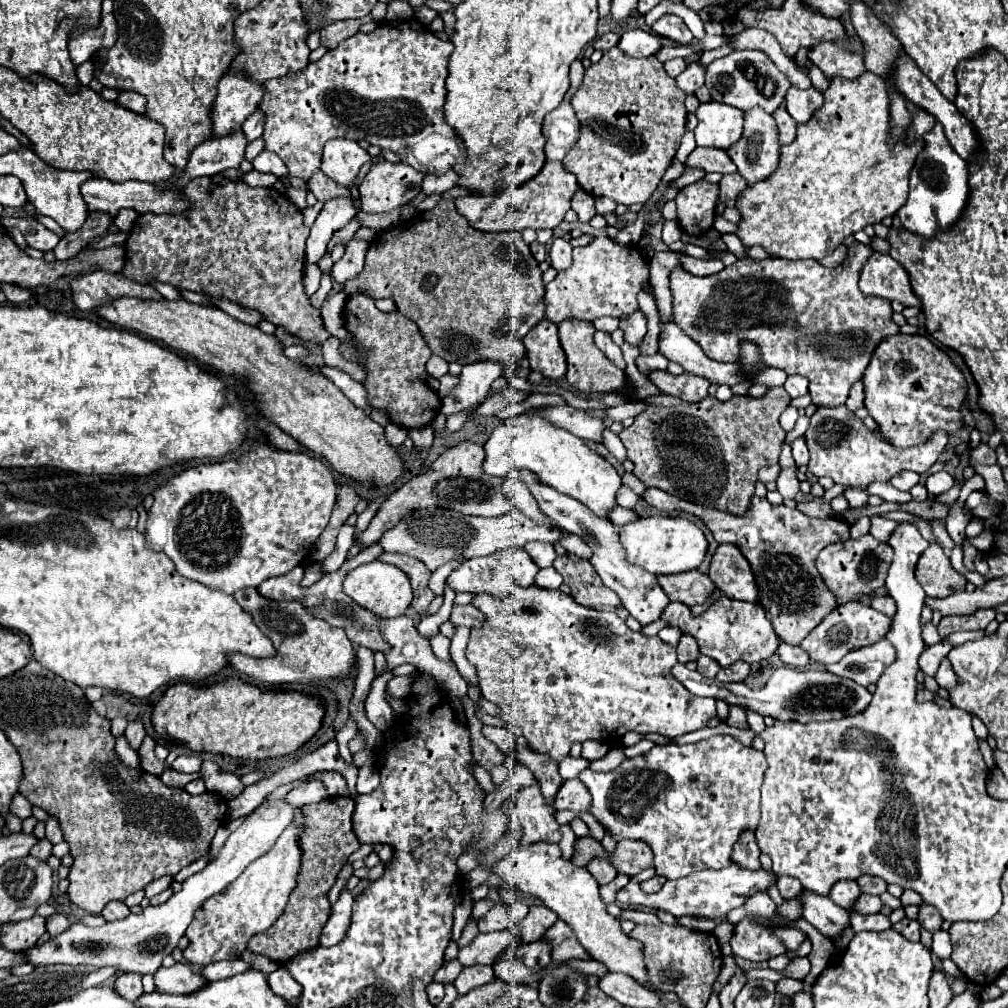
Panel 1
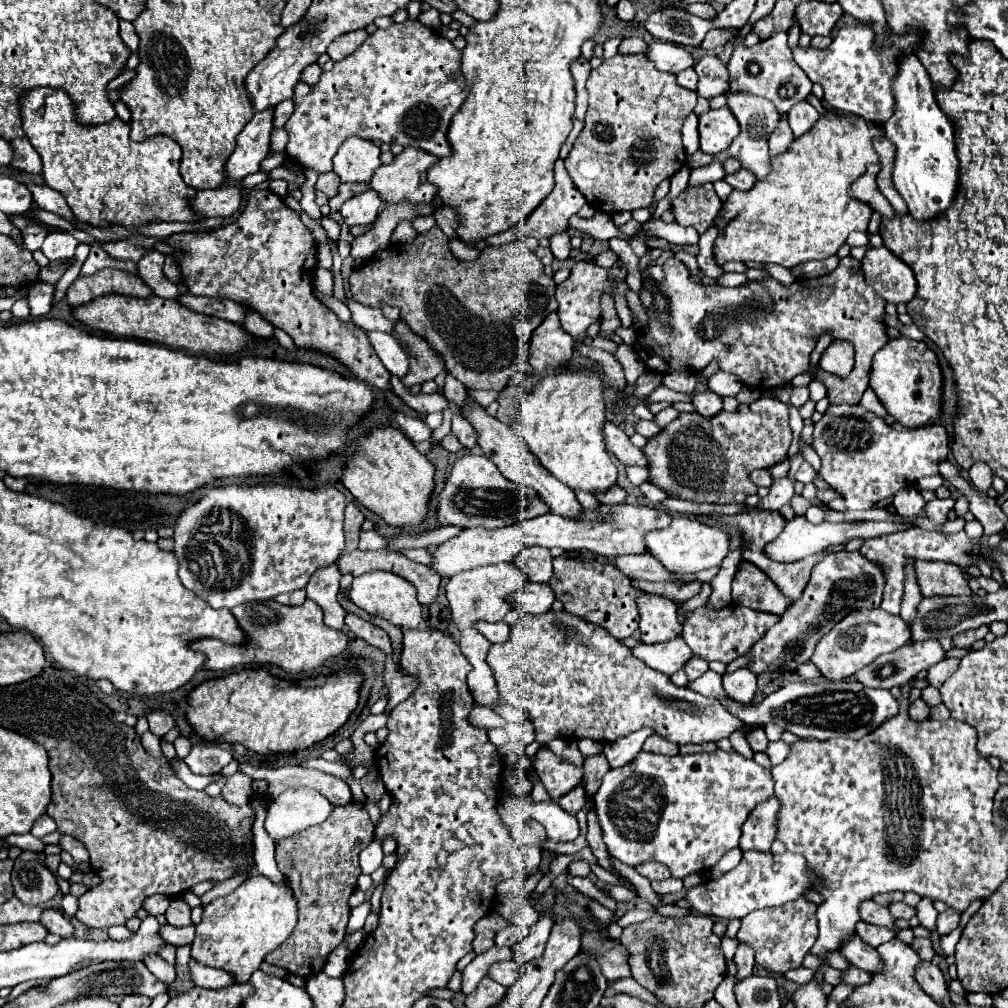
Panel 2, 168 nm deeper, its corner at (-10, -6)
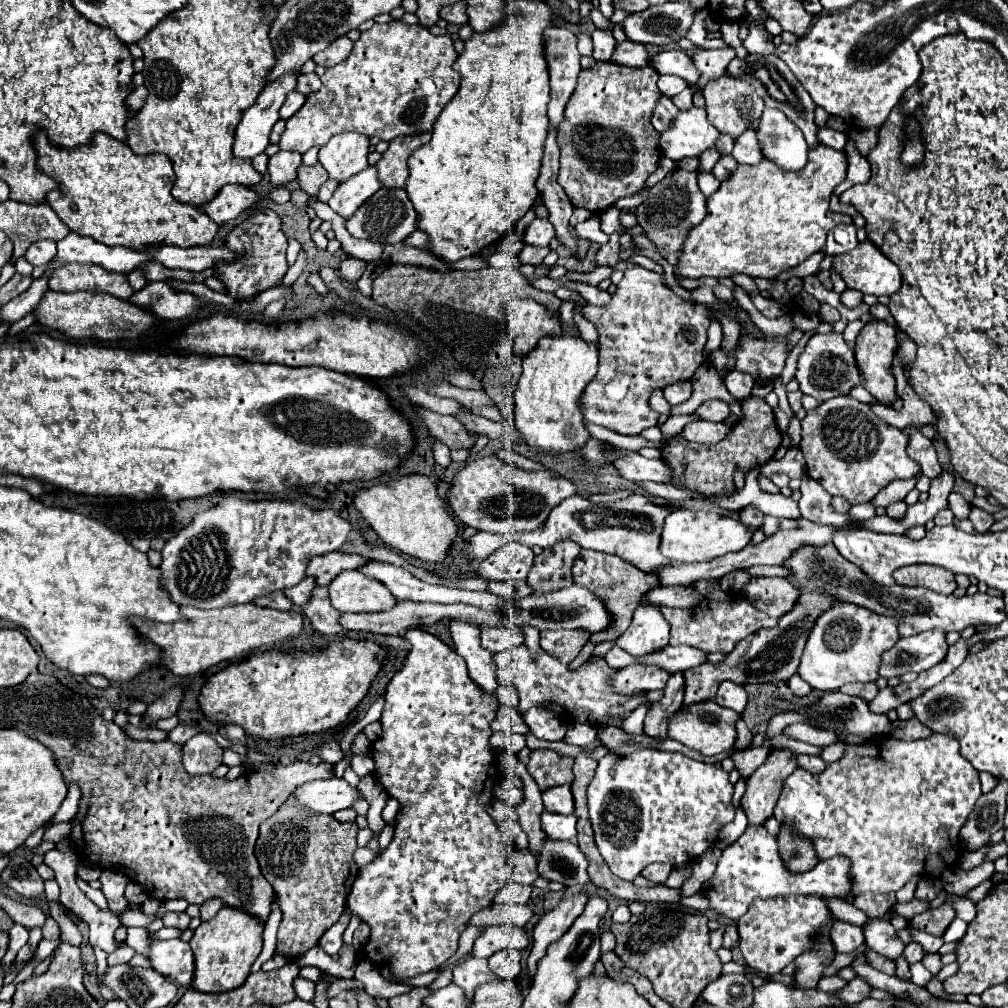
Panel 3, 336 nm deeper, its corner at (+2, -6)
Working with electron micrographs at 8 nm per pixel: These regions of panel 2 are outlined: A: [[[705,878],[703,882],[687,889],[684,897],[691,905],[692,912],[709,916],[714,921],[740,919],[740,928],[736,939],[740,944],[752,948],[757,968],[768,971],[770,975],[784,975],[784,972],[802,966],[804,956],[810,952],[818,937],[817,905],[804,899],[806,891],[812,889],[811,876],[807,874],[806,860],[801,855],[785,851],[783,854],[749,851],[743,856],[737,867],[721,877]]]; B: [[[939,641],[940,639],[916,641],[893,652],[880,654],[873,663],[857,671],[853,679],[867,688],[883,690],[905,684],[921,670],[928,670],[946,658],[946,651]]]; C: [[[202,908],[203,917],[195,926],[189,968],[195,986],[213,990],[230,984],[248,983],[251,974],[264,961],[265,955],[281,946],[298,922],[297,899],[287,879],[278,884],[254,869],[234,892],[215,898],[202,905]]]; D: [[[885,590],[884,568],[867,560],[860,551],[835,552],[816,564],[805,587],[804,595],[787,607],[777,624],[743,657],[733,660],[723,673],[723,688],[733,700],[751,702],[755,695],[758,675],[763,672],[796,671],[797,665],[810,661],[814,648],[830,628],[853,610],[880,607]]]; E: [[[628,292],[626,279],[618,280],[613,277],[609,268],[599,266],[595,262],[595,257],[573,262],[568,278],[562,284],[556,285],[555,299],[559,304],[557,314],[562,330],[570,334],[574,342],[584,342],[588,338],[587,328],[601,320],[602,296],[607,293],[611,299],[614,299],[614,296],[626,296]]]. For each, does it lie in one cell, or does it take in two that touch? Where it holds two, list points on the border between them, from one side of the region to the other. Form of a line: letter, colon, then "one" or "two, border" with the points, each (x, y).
A: two, border (802, 898), (792, 899), (780, 905), (758, 908), (750, 911), (740, 919)
B: one
C: two, border (191, 959), (198, 963), (229, 971), (235, 977), (236, 982)
D: two, border (726, 673), (746, 666), (757, 675)
E: one

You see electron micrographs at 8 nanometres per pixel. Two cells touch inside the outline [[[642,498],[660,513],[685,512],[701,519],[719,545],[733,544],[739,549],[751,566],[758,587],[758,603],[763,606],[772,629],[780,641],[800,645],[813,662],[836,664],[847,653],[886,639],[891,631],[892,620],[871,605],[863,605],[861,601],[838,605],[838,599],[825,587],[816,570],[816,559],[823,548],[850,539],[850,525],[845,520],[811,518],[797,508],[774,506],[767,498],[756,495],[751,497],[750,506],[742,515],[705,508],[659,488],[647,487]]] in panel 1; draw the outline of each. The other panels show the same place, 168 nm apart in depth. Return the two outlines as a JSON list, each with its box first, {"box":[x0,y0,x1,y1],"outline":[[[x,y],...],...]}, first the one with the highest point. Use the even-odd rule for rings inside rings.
[{"box":[643,488,850,646],"outline":[[[648,488],[643,493],[643,500],[656,508],[660,513],[671,514],[673,512],[685,512],[686,514],[697,517],[707,526],[712,532],[716,542],[721,544],[733,544],[736,549],[739,549],[751,566],[751,570],[755,577],[756,586],[758,587],[758,603],[763,606],[768,621],[772,624],[772,629],[779,636],[780,641],[792,646],[801,645],[802,640],[810,634],[811,630],[818,626],[823,618],[831,611],[838,609],[838,599],[835,599],[834,594],[825,587],[821,575],[816,570],[816,559],[821,553],[821,550],[829,544],[837,542],[846,542],[850,539],[850,525],[845,520],[837,517],[826,519],[811,518],[805,513],[799,512],[797,508],[791,509],[784,504],[774,506],[768,502],[767,498],[752,496],[750,506],[742,515],[732,514],[726,510],[715,508],[705,508],[687,502],[677,496],[668,494],[659,488]]]},{"box":[801,601,892,665],"outline":[[[861,601],[838,605],[838,609],[827,614],[823,621],[811,630],[801,642],[801,648],[806,650],[813,662],[820,665],[831,665],[840,662],[844,656],[859,648],[872,646],[879,640],[886,639],[891,631],[892,620]]]}]

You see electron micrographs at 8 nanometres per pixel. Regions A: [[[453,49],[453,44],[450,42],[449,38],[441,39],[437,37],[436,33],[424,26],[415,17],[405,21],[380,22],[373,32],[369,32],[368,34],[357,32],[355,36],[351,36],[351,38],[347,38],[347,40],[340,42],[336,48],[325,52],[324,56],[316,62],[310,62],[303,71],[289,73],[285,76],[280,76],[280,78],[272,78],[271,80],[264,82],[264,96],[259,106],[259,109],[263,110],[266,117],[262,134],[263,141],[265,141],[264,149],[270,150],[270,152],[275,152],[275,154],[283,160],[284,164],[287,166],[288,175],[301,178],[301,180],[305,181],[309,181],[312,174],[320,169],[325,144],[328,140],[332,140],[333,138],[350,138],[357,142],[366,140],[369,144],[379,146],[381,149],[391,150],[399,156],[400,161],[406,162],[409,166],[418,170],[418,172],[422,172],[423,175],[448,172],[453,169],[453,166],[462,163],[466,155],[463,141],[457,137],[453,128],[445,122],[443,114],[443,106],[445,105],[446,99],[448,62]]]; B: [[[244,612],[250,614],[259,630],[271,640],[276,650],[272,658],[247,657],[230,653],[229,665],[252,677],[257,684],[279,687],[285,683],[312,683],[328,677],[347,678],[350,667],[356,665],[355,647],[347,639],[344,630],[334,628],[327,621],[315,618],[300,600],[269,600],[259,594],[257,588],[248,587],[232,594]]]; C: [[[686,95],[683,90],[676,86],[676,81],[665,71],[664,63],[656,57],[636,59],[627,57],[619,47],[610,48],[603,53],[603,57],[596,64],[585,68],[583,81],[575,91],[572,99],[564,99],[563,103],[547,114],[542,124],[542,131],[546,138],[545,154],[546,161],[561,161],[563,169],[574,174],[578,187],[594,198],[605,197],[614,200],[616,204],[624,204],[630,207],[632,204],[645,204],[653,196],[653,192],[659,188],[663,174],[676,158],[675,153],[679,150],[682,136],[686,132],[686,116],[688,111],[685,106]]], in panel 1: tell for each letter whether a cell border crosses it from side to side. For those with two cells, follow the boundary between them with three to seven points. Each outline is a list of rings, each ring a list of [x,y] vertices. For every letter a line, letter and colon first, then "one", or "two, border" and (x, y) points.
A: one
B: one
C: two, border (572, 99), (571, 104), (579, 125), (578, 135), (561, 161)

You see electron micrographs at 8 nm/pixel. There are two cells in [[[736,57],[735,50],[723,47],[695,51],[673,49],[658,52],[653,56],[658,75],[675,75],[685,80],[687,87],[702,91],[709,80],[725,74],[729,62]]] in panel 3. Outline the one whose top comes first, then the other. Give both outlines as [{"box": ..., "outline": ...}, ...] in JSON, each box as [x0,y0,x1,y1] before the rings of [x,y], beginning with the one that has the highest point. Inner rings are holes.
[{"box":[692,46,735,91],"outline":[[[727,46],[716,50],[695,49],[692,52],[693,64],[701,73],[701,77],[694,91],[702,91],[709,80],[715,80],[725,74],[729,62],[735,57],[735,50]]]},{"box":[653,49,701,89],"outline":[[[683,49],[662,51],[656,53],[653,60],[658,75],[675,75],[682,78],[690,89],[697,86],[701,73],[693,64],[692,52]]]}]

